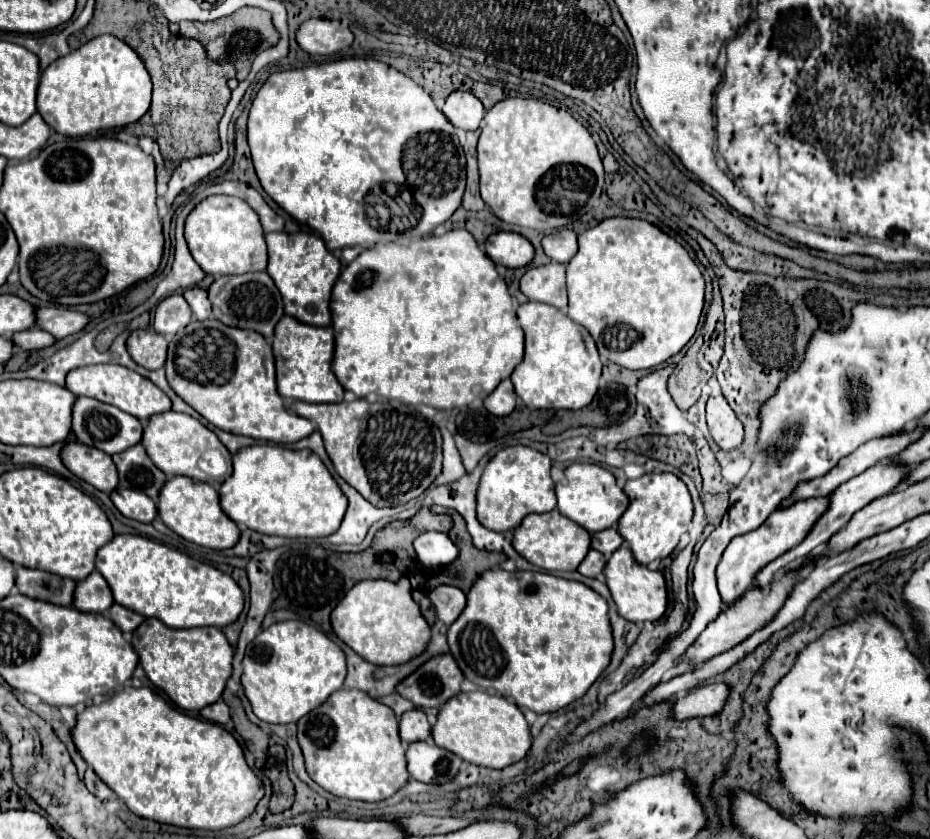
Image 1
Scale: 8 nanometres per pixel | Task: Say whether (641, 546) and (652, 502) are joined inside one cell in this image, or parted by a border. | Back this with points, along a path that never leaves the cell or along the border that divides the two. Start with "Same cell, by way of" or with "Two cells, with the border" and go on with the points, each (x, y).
Same cell, by way of (653, 540), (651, 527)

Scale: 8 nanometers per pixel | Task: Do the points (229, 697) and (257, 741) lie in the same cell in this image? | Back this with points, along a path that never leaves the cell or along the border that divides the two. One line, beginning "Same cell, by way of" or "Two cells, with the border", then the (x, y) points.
Same cell, by way of (240, 720)

